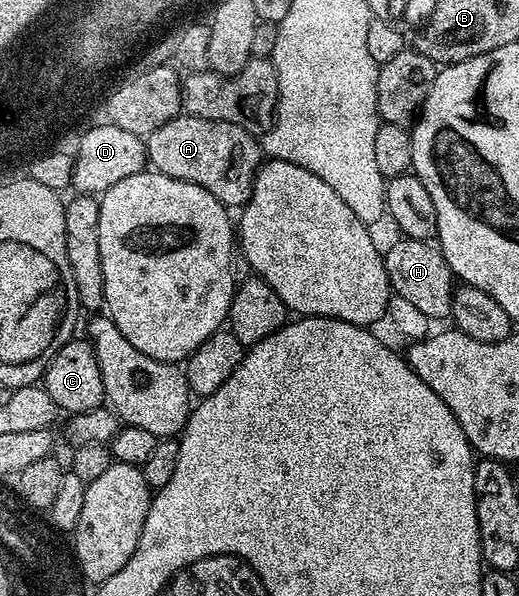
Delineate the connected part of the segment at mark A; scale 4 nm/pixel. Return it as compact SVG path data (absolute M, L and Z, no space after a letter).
M189 114L172 118L172 122L164 122L164 126L160 126L160 130L152 130L145 141L146 159L153 171L208 190L208 194L215 196L230 210L241 209L248 203L254 189L254 175L264 160L255 133L232 122Z

